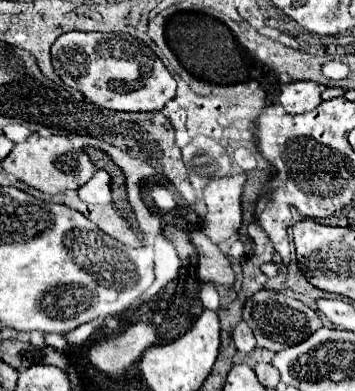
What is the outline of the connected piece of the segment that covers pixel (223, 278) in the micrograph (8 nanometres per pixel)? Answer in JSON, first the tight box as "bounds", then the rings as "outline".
{"bounds":[190,230,236,288],"outline":[[[192,230],[190,238],[198,250],[198,276],[204,282],[232,288],[236,282],[236,274],[230,268],[228,258],[220,252],[220,248],[212,244],[210,238],[202,230]]]}

